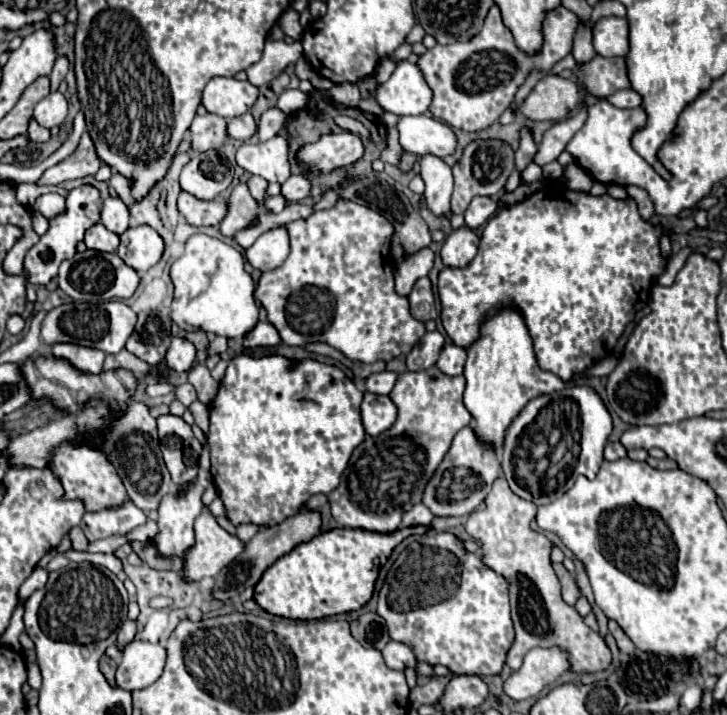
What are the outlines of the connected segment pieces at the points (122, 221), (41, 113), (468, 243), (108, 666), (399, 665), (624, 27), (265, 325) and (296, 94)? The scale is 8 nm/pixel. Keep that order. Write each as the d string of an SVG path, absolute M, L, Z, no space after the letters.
M106 198L100 206L100 222L114 234L122 234L128 228L128 208L120 198Z
M52 92L46 98L42 98L36 106L34 106L34 118L40 126L44 128L54 128L60 126L66 118L68 106L66 106L66 98L60 92Z
M460 226L444 240L442 262L444 266L464 268L476 256L476 250L478 250L478 236L468 226Z
M106 656L100 660L100 672L106 676L106 680L114 686L116 682L114 682L114 672L116 672L116 664L114 664L114 660L108 660Z
M390 640L386 644L386 648L382 650L382 656L386 660L386 666L392 670L404 670L404 668L414 668L416 666L416 658L412 654L412 650L400 642Z
M618 16L600 18L594 24L594 50L604 58L628 52L628 20Z
M258 322L246 336L244 336L244 346L246 348L256 348L256 346L276 346L280 342L278 330L270 322Z
M284 90L278 98L278 108L282 112L290 114L294 110L300 110L306 104L306 98L308 98L308 94L304 94L300 90Z

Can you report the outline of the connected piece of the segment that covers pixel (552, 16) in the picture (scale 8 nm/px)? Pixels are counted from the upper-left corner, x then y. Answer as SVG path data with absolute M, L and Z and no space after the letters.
M494 4L488 10L482 30L472 40L454 42L448 46L436 44L424 56L418 58L418 66L424 72L424 78L434 92L430 104L432 116L444 120L450 126L470 132L488 128L514 102L516 90L524 84L524 80L532 72L550 70L572 50L572 38L578 24L580 18L566 6L548 10L542 22L544 42L538 52L526 54L516 46L512 32L504 26L502 14Z

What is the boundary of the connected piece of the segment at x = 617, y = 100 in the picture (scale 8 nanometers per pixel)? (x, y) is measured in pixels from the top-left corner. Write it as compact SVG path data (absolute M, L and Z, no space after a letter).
M626 88L626 90L618 90L616 94L612 94L608 98L608 102L614 104L614 106L618 106L618 108L638 108L640 102L642 102L642 98L632 88Z

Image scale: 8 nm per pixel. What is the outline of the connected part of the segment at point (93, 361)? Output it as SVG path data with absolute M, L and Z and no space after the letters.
M70 342L52 344L52 354L58 358L66 358L68 362L72 362L72 366L76 366L78 370L90 372L90 374L98 374L102 370L102 362L104 362L102 350L86 348L86 346L78 346L78 344L70 344Z

